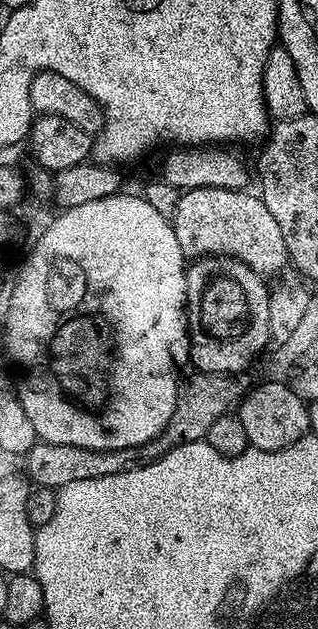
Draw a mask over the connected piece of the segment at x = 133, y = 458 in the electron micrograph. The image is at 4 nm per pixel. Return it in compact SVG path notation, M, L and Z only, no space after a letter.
M249 372L244 373L203 373L193 374L190 382L185 382L180 393L178 407L174 419L167 429L156 439L144 443L136 449L85 449L84 447L68 447L67 445L50 445L39 440L24 455L26 468L24 473L29 478L31 486L42 491L57 491L68 483L76 483L80 479L100 479L100 475L116 475L120 471L134 469L137 465L146 465L150 461L160 459L169 451L175 449L183 441L200 441L205 438L208 427L216 423L224 415L234 413L242 400L255 388L256 381L250 378Z

